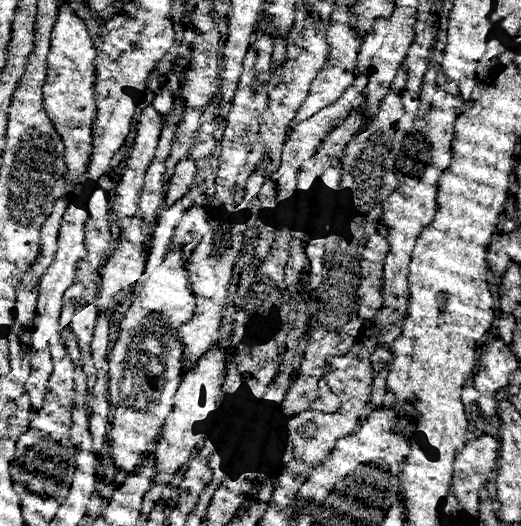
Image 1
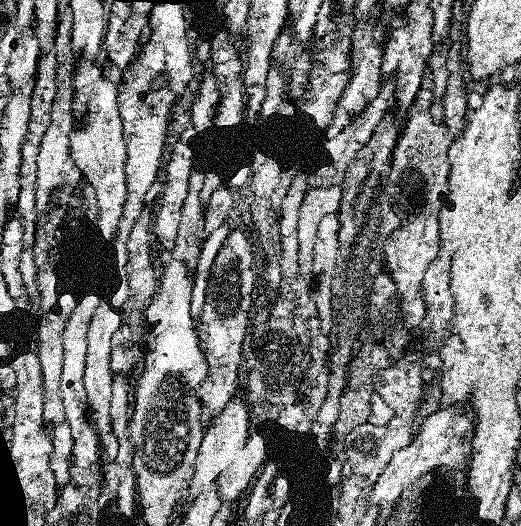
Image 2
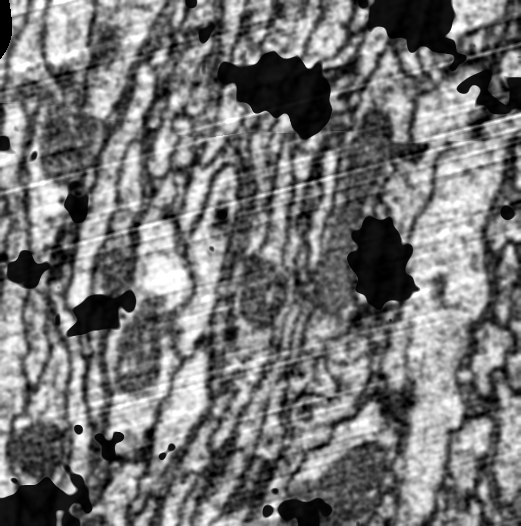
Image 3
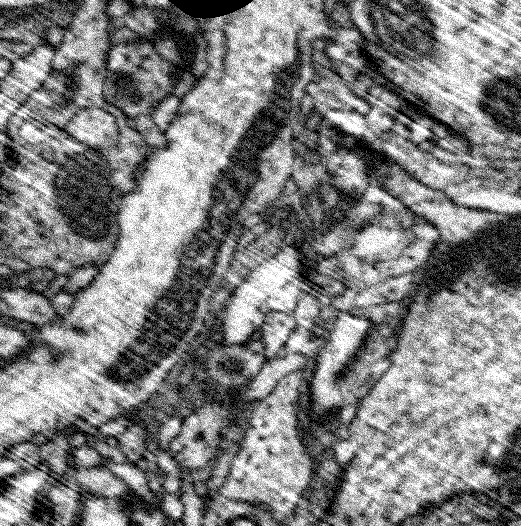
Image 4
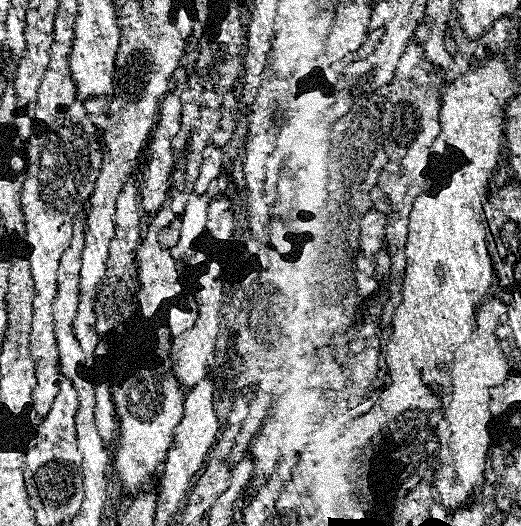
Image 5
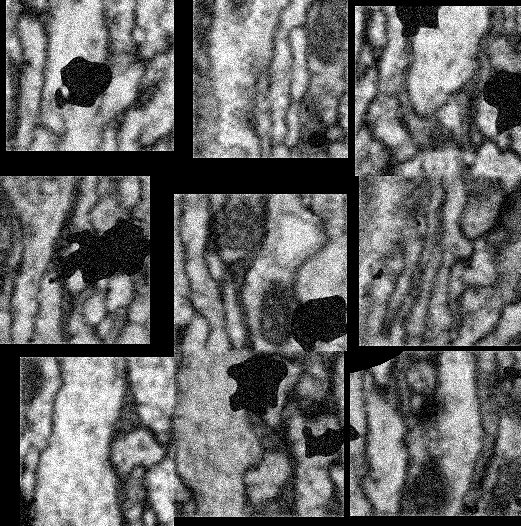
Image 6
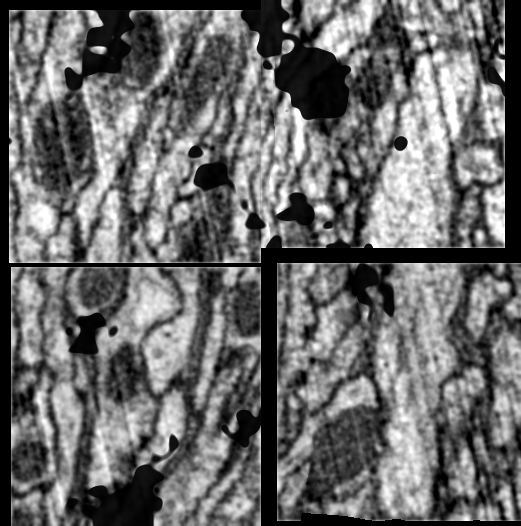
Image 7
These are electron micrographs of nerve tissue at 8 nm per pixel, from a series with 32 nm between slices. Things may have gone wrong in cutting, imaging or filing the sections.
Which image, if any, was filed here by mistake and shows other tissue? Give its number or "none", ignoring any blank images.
4

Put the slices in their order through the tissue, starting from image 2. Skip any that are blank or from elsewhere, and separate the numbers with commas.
2, 1, 3, 5, 6, 7

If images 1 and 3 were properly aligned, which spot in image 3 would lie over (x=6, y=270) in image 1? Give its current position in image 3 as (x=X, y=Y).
(x=41, y=226)

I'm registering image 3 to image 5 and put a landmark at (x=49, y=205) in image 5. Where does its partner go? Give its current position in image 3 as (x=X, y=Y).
(x=51, y=171)

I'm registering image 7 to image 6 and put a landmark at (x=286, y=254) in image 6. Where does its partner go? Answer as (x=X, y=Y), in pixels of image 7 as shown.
(x=141, y=314)

